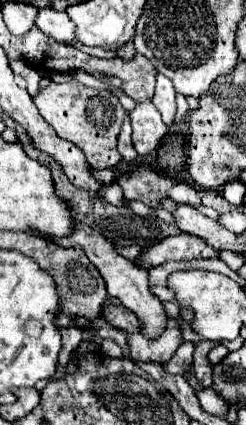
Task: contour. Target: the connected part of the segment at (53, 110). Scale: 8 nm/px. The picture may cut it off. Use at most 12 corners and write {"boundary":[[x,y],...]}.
{"boundary":[[49,83],[33,103],[93,169],[121,163],[125,109],[107,91]]}

